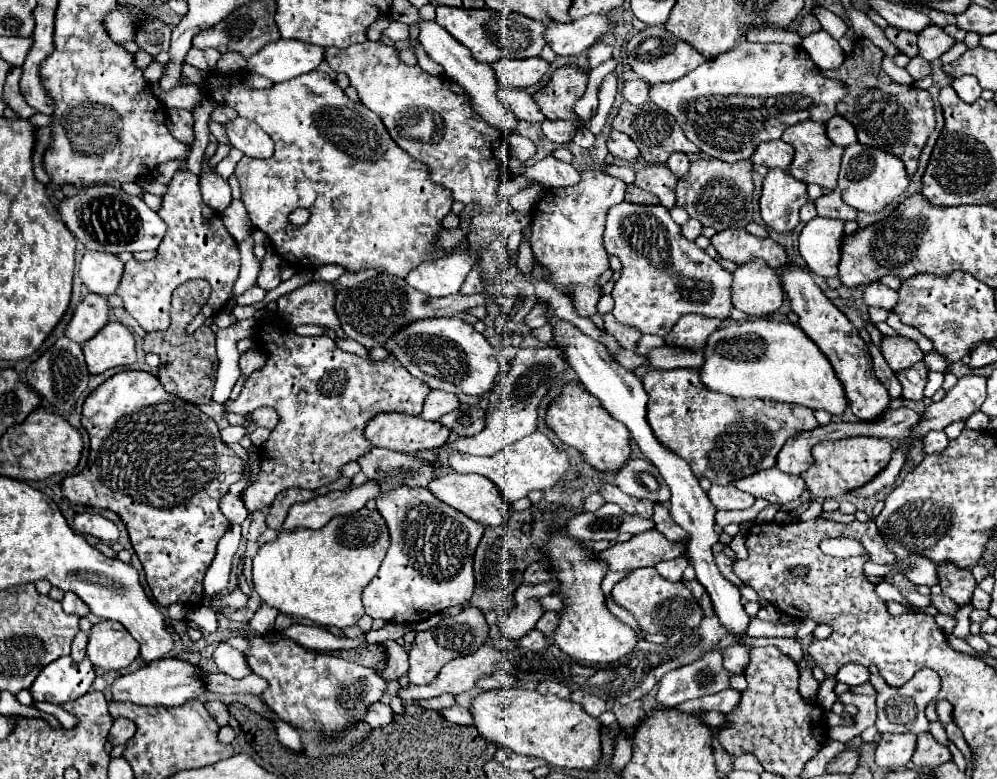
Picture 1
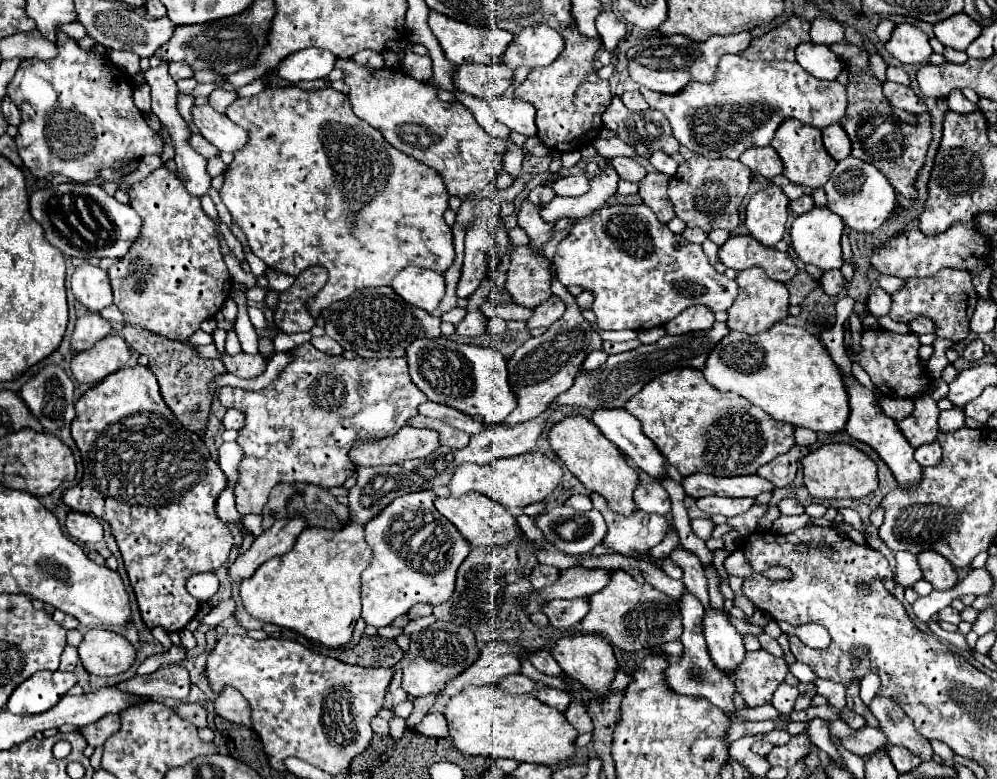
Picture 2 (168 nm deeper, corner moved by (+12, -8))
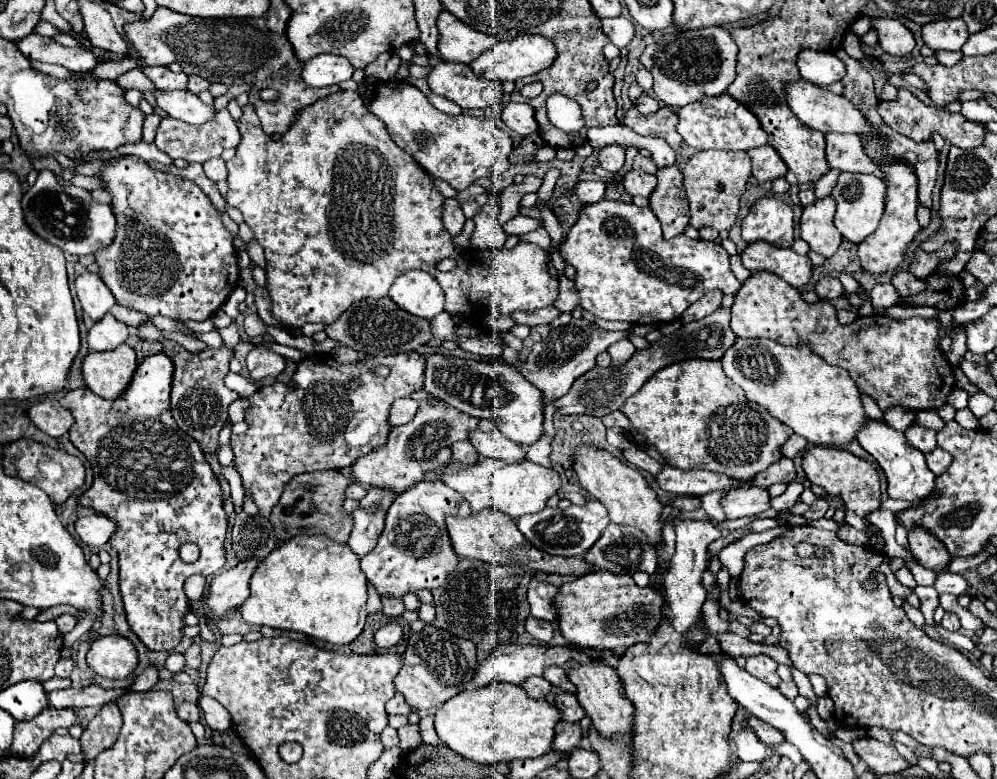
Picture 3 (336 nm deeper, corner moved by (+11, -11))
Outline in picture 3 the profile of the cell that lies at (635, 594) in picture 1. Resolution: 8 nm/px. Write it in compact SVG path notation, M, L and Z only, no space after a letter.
M595 571L581 575L573 583L563 583L557 591L557 599L553 601L553 609L557 613L557 625L569 643L583 649L609 649L615 653L625 653L627 647L635 645L637 641L649 639L653 629L663 621L663 595L653 587L637 587L631 575L609 575L607 571Z

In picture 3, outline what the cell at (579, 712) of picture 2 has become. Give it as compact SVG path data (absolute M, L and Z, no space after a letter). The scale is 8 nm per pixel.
M559 721L555 725L555 739L553 739L553 751L561 751L561 753L571 753L575 749L575 745L581 741L583 731L577 723L565 723Z

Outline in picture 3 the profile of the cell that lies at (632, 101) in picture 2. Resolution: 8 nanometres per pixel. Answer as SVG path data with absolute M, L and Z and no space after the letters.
M643 95L641 99L637 99L637 109L641 115L653 115L659 109L659 101L651 95Z

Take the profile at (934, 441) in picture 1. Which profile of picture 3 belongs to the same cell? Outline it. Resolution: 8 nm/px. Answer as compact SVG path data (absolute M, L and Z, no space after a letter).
M941 447L929 451L925 457L927 457L927 465L929 465L929 469L931 469L935 475L945 473L947 467L951 465L951 455L949 455L945 449L941 449Z

